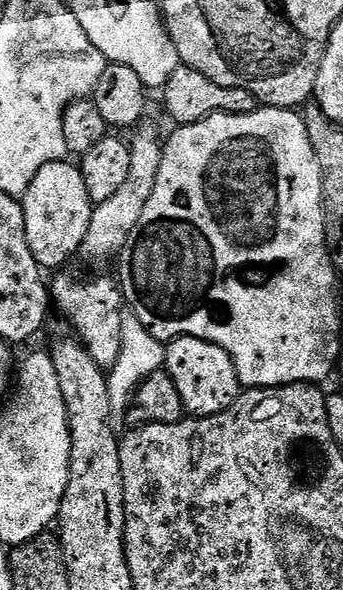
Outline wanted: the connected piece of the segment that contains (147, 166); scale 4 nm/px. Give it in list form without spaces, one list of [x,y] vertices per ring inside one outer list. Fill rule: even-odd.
[[[141,125],[135,131],[137,134],[130,138],[130,172],[126,175],[122,188],[118,188],[118,192],[114,192],[110,200],[97,202],[92,207],[90,228],[86,232],[86,240],[82,247],[82,254],[92,262],[100,262],[111,254],[119,255],[122,247],[131,242],[134,228],[142,216],[142,208],[146,208],[146,200],[150,200],[150,192],[154,192],[162,153],[162,134],[160,138],[154,127],[143,126]]]

